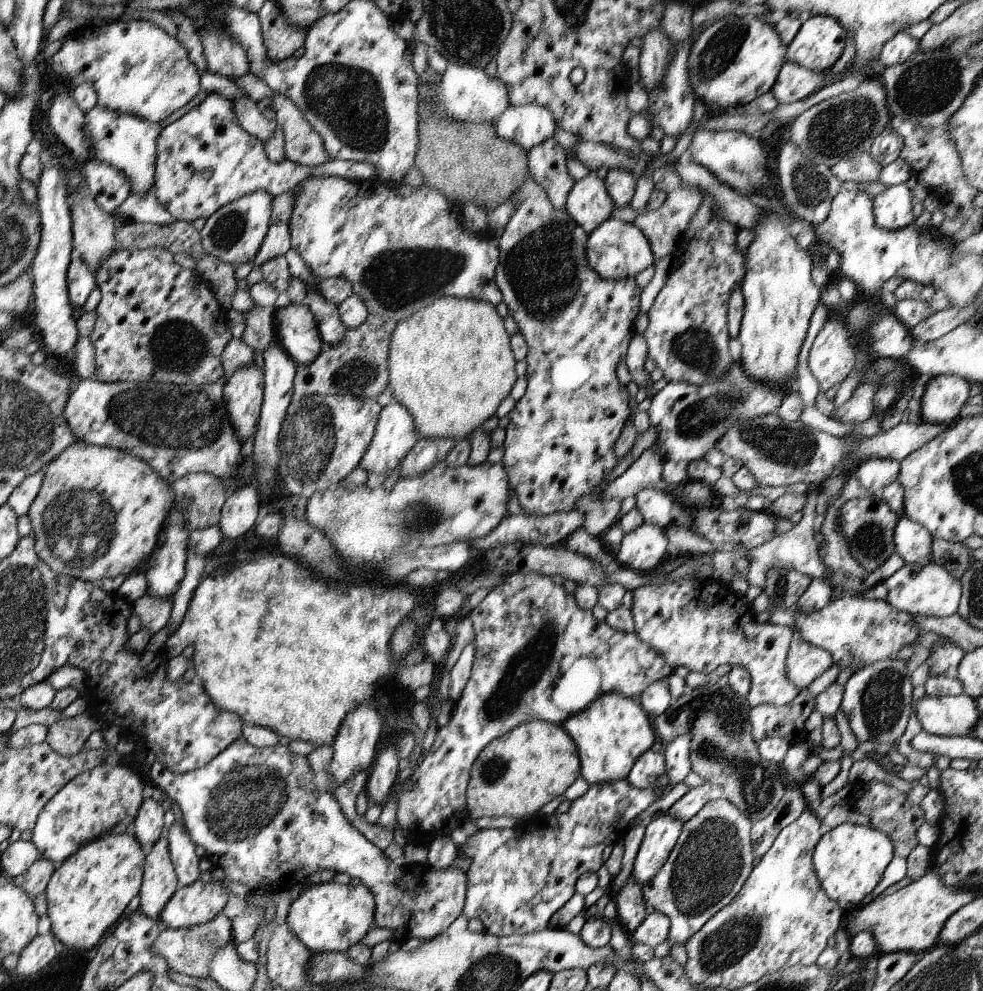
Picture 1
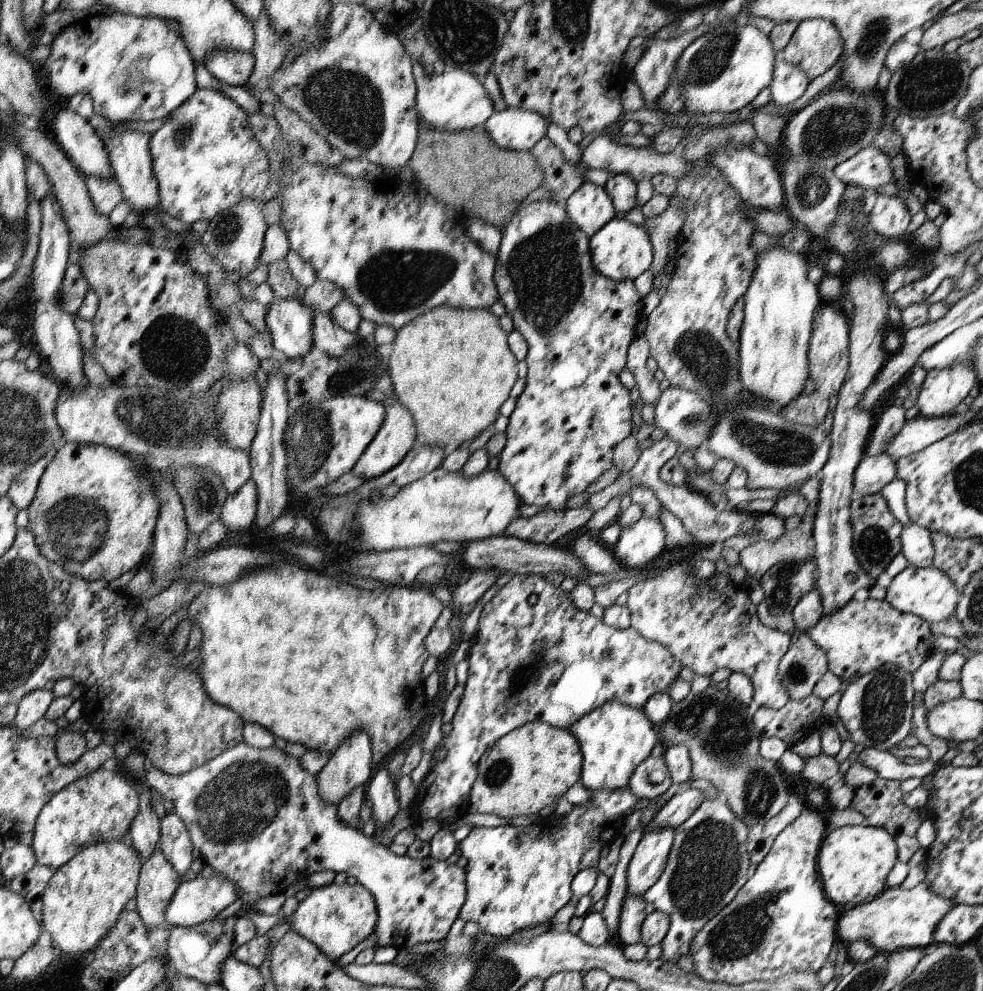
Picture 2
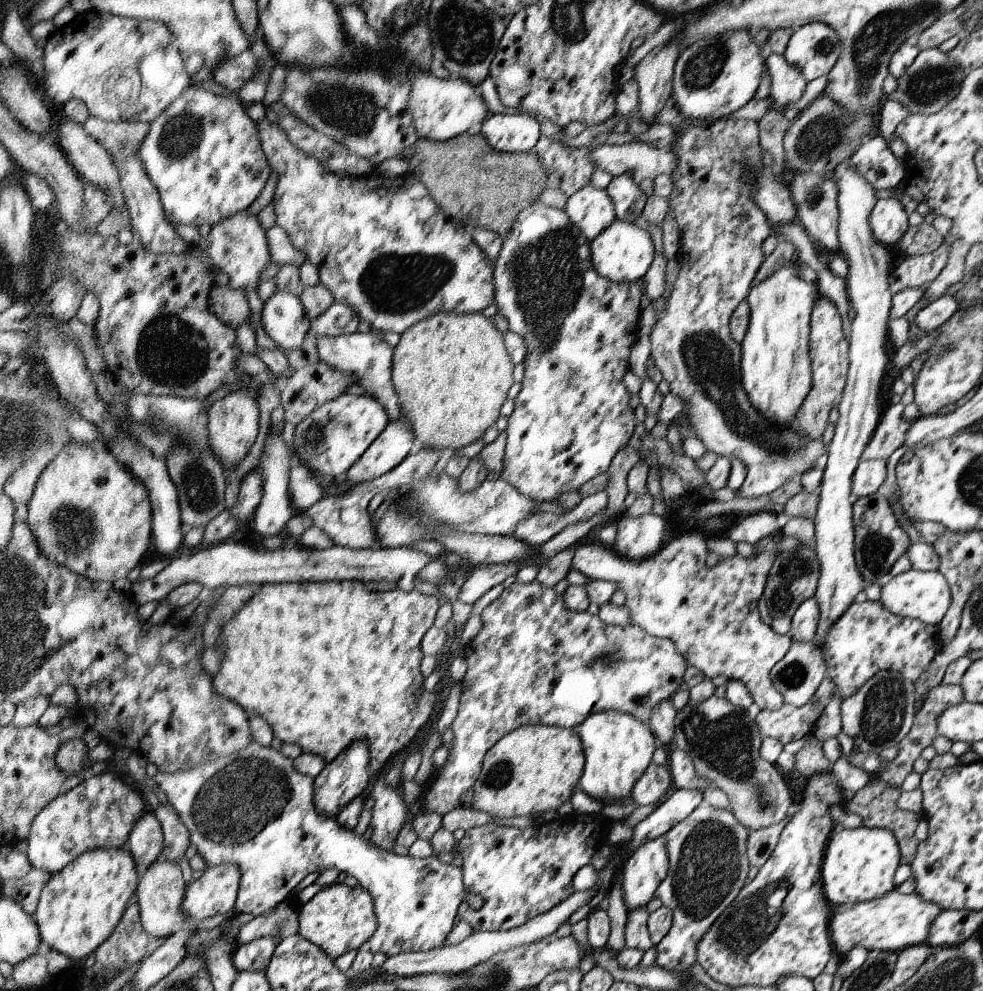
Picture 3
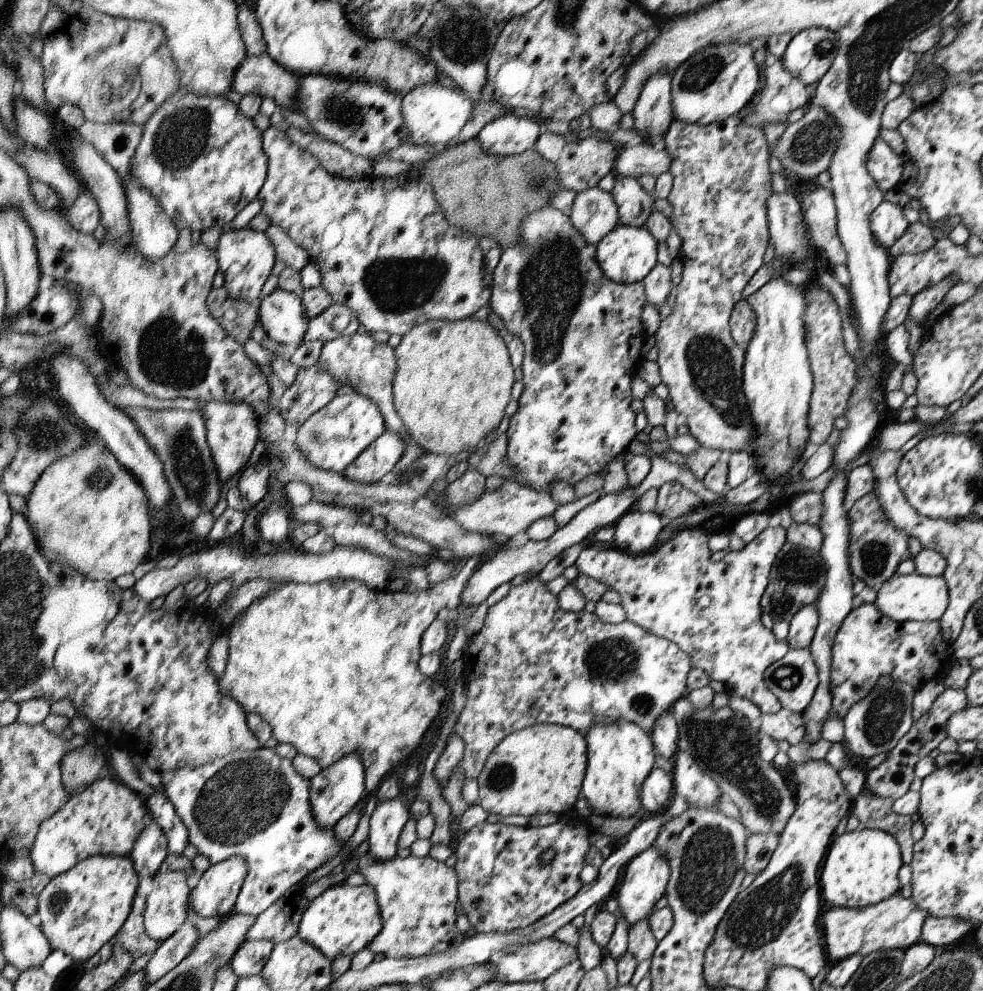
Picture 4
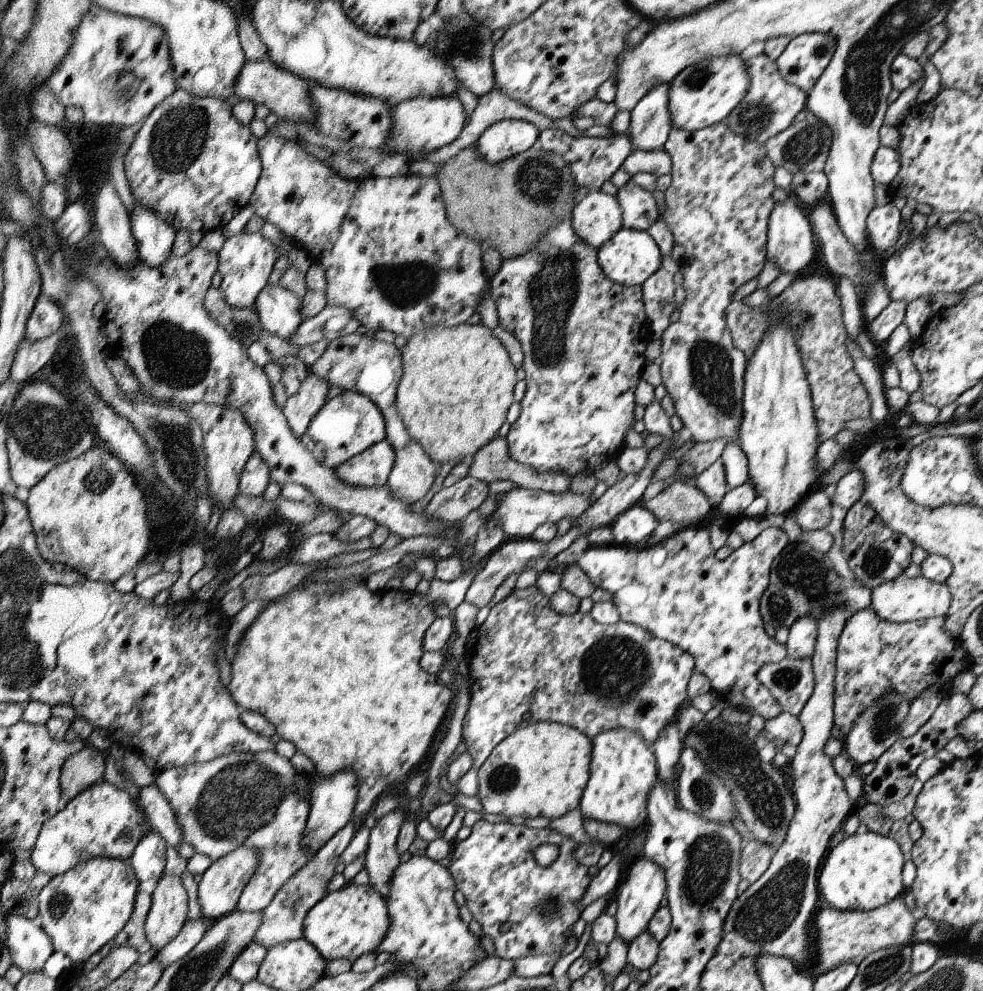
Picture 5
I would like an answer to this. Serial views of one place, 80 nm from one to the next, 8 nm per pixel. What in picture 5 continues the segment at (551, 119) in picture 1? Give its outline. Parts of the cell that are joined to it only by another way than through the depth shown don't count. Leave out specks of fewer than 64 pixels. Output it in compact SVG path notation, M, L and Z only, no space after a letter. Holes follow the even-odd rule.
M502 119L491 124L476 142L481 157L489 163L526 152L539 138L540 128L531 121Z

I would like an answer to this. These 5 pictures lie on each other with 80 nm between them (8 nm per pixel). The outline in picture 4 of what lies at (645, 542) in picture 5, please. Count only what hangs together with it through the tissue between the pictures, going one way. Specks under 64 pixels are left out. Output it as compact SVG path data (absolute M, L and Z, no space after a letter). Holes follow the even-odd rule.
M634 506L613 524L612 545L627 553L650 552L658 546L658 535L664 523L654 511L640 512Z

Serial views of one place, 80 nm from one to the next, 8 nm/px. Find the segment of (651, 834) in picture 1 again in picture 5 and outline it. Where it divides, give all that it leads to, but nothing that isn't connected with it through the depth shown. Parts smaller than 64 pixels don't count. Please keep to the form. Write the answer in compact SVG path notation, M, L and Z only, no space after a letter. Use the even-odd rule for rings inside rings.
M637 856L634 860L628 878L624 884L618 887L616 936L629 945L638 939L640 934L647 930L655 912L660 908L660 900L664 898L667 888L666 873L660 865L648 860L644 856Z

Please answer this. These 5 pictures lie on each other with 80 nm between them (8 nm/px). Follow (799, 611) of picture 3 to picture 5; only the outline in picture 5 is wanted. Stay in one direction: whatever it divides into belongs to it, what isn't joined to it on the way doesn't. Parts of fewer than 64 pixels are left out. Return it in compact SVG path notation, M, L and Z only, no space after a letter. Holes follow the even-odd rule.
M812 617L798 619L789 630L787 654L793 659L810 659L815 651L818 620Z

